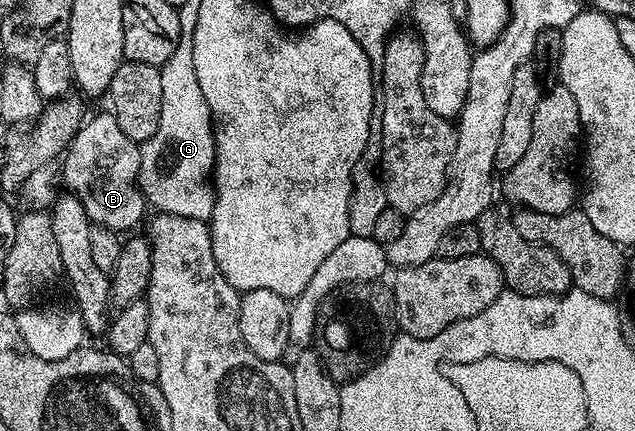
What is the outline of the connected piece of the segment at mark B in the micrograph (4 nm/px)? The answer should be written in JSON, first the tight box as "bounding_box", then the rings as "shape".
{"bounding_box":[62,111,146,234],"shape":[[[111,111],[85,119],[62,157],[63,164],[67,191],[76,196],[93,225],[128,234],[140,219],[145,219],[146,201],[140,191],[140,144],[122,134]]]}

